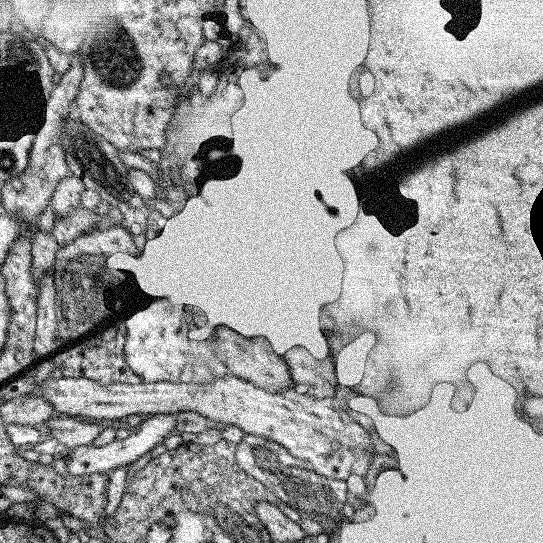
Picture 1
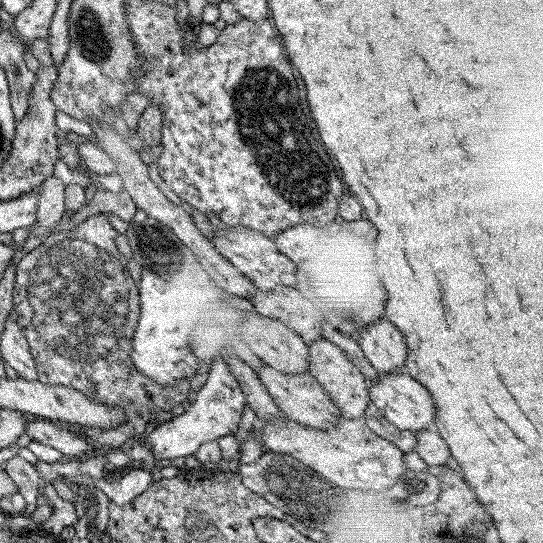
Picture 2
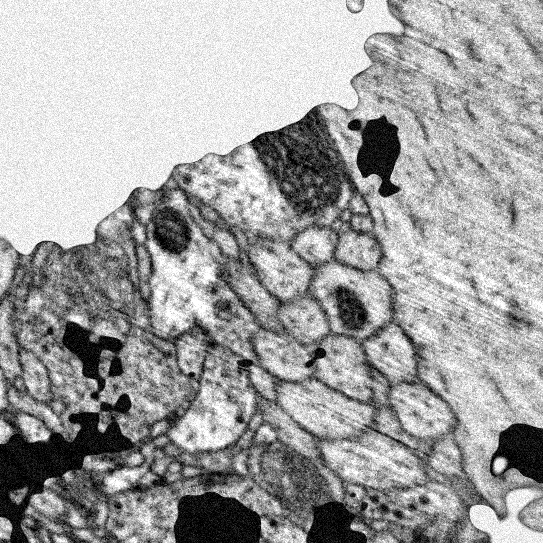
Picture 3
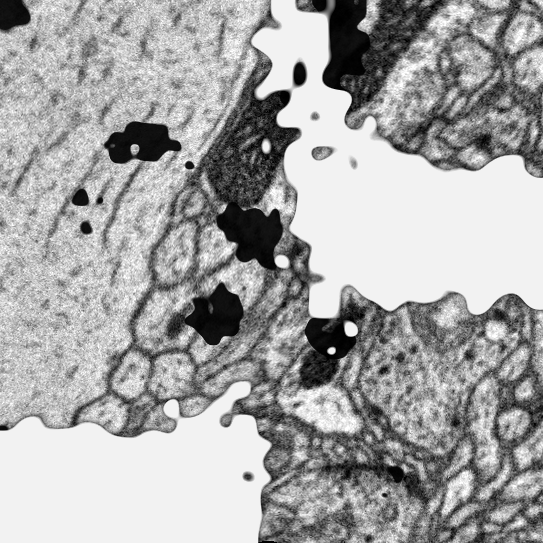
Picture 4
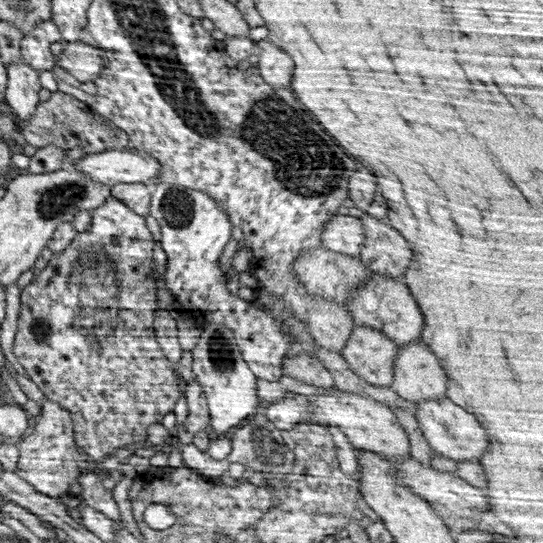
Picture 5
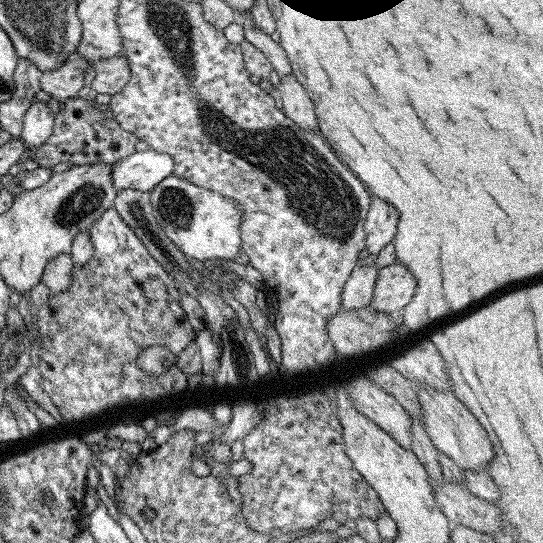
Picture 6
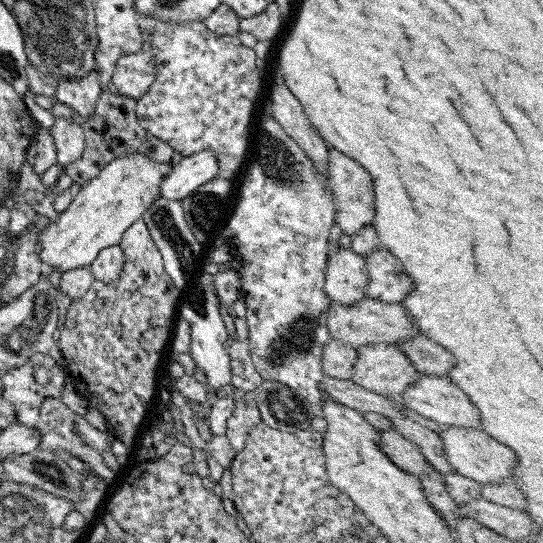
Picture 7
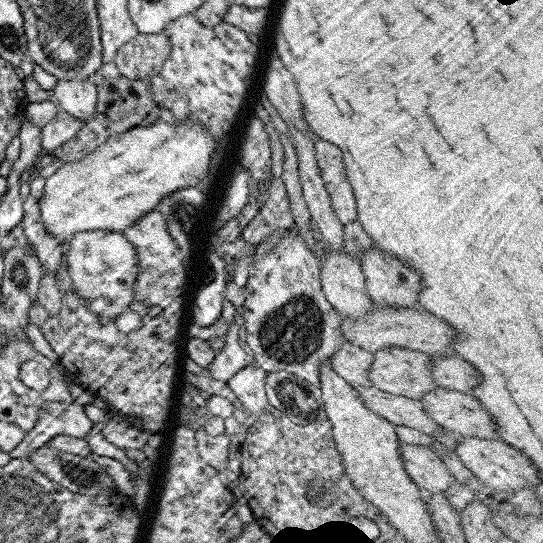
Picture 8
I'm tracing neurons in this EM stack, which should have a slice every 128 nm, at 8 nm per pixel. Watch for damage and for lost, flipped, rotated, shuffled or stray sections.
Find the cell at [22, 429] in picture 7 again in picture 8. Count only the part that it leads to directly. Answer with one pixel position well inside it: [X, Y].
[2, 437]

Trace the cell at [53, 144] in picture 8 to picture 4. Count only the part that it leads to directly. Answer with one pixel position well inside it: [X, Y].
[533, 67]

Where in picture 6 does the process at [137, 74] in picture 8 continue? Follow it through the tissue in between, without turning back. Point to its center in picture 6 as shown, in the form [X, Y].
[109, 76]

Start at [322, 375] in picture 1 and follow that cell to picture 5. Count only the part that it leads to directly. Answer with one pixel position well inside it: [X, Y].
[372, 356]

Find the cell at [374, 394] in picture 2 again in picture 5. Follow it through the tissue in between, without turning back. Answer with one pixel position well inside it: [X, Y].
[449, 431]

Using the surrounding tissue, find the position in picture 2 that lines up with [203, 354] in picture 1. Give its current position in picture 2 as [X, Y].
[219, 374]

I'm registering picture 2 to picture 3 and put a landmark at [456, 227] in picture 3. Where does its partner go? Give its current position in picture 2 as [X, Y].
[456, 229]

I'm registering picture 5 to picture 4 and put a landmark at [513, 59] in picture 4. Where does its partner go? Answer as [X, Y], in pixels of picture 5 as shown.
[42, 55]

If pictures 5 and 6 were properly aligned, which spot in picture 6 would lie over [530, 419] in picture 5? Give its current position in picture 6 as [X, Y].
[515, 410]

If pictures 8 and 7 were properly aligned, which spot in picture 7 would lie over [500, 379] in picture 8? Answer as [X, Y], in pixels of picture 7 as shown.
[497, 368]

